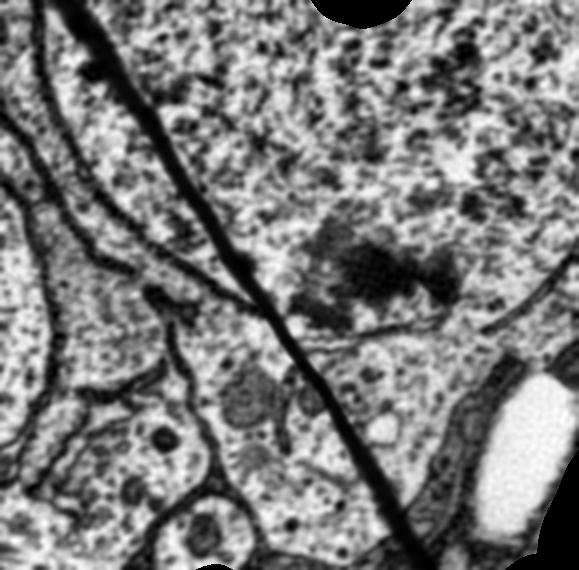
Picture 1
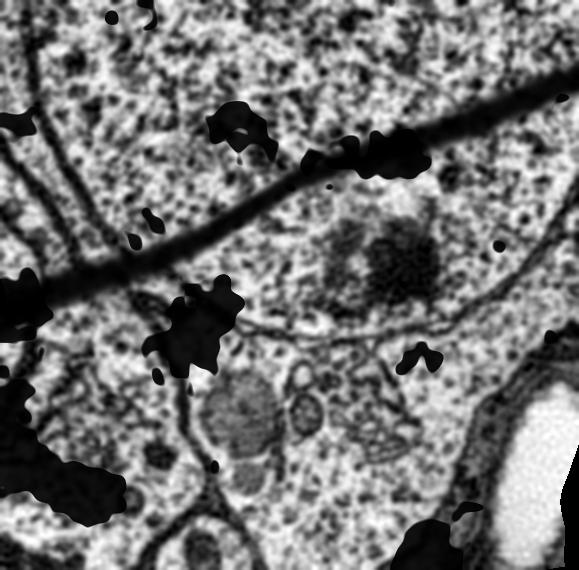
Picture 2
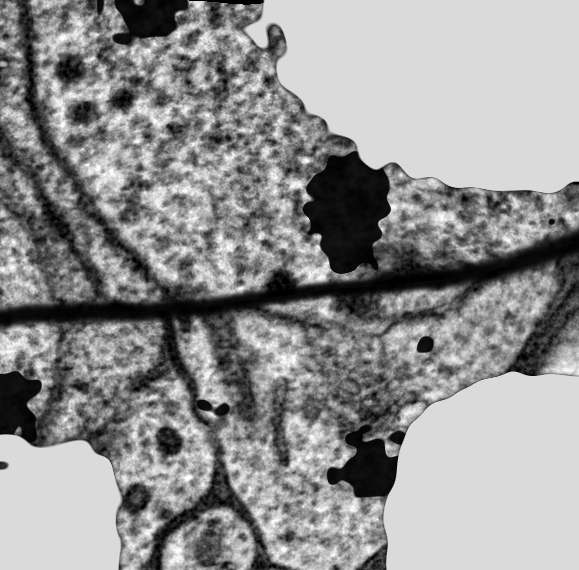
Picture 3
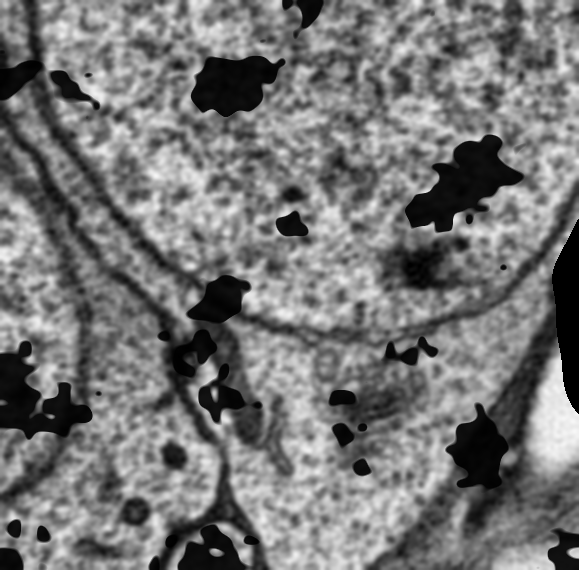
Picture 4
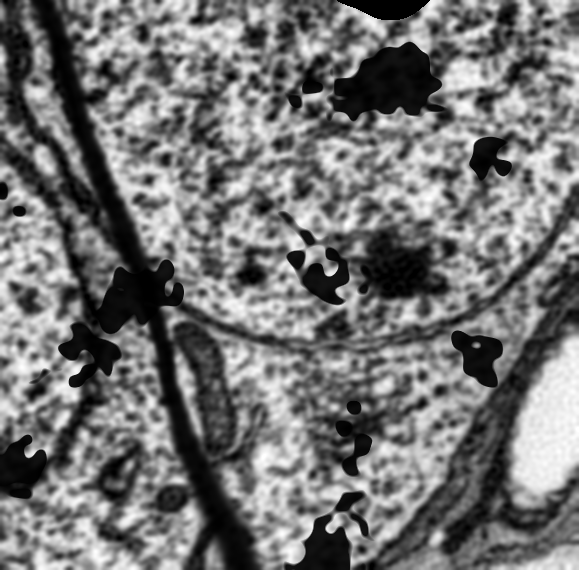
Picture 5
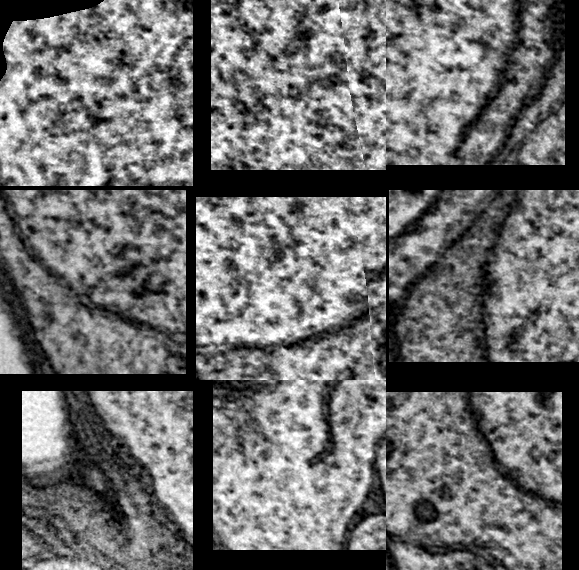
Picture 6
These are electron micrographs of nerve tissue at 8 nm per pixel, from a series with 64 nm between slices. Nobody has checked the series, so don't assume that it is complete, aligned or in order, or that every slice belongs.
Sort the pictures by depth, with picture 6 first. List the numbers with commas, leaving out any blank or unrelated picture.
6, 4, 5, 3, 1, 2

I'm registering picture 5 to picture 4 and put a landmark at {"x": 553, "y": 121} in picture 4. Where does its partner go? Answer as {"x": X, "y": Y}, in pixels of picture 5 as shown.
{"x": 548, "y": 123}

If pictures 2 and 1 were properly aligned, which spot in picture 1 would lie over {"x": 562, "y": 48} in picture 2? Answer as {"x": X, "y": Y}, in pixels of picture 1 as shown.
{"x": 560, "y": 14}

